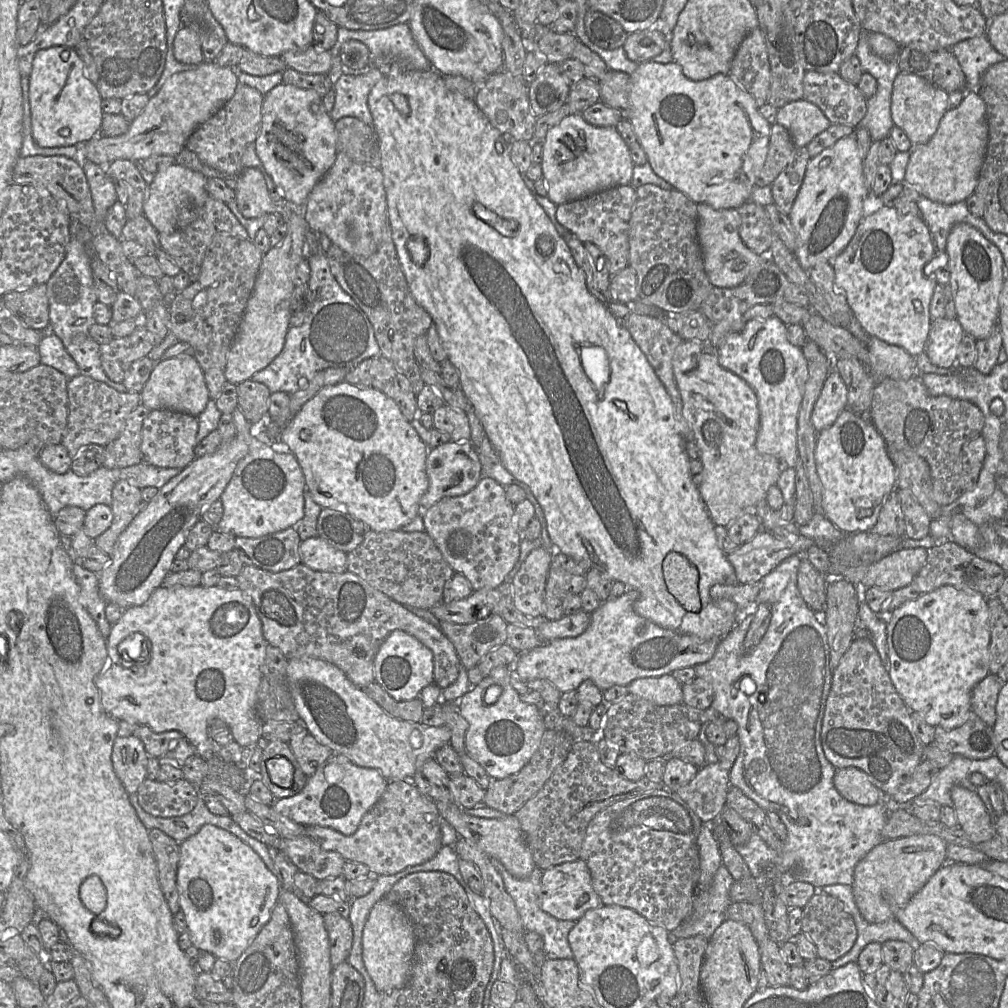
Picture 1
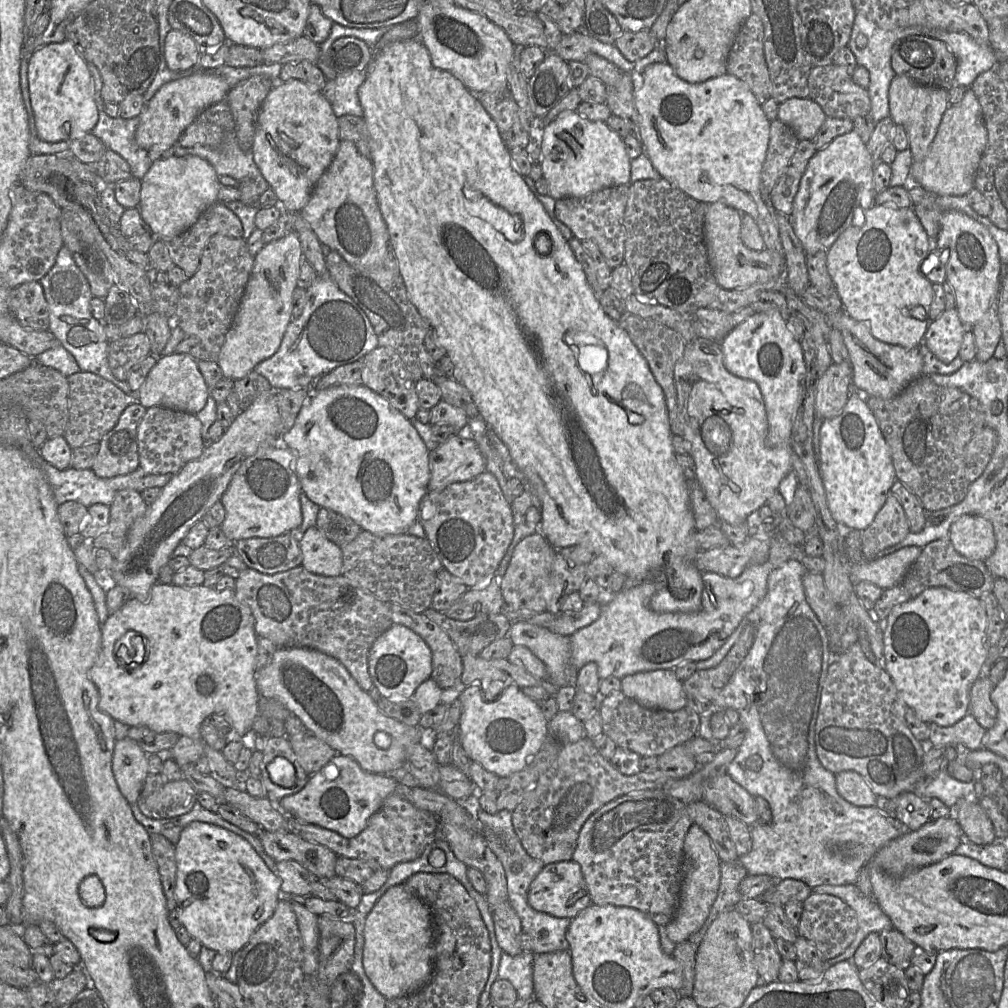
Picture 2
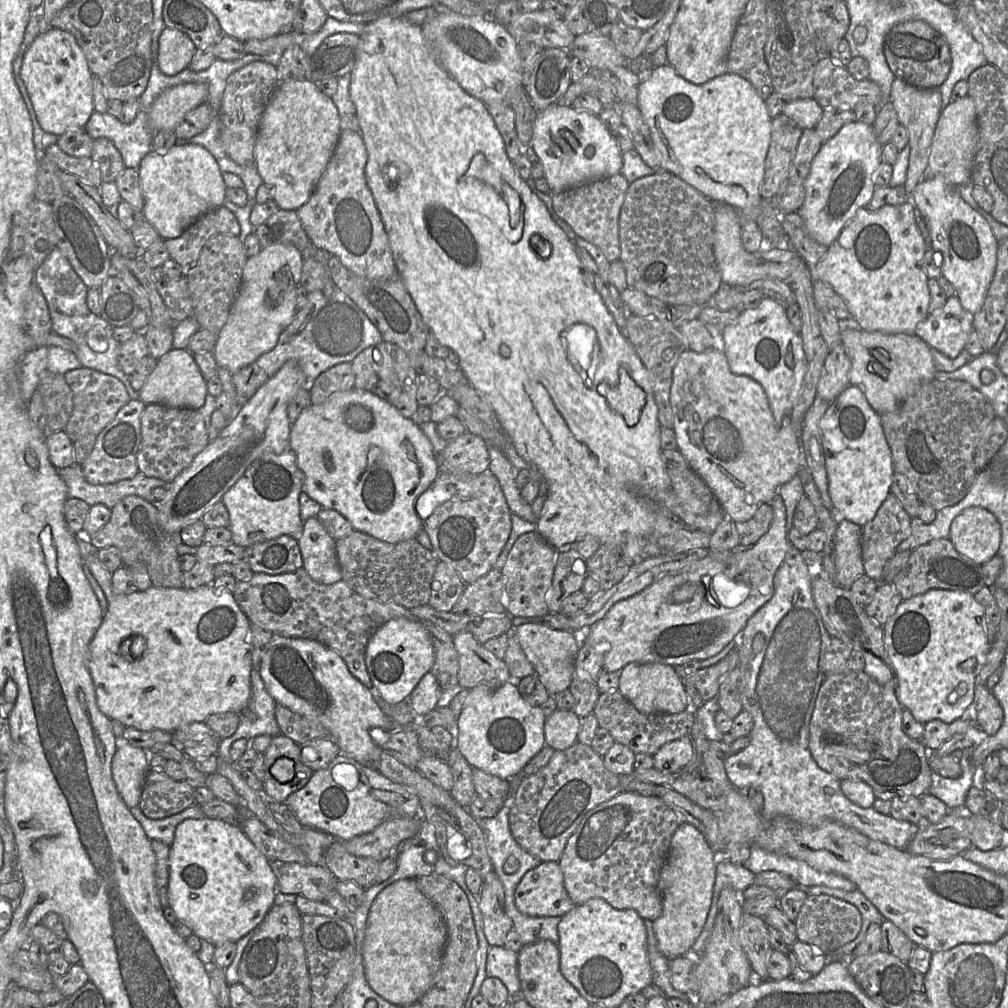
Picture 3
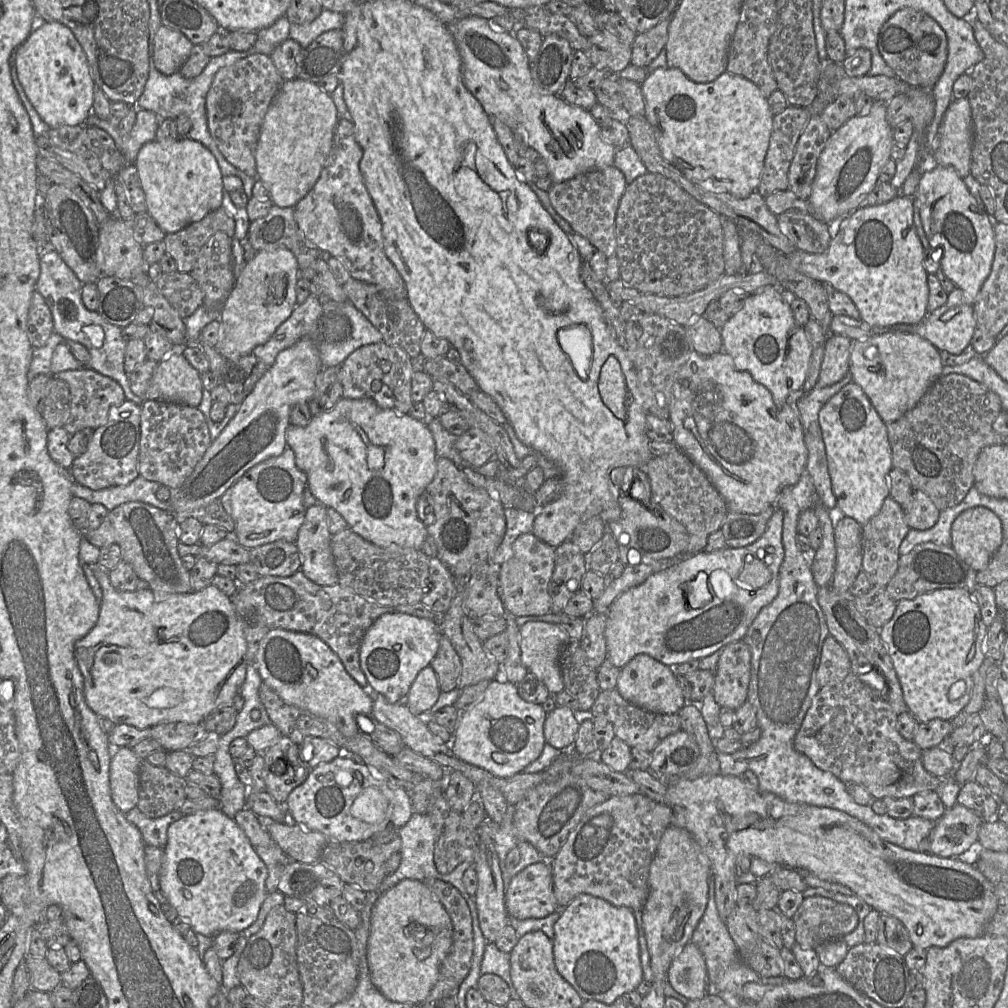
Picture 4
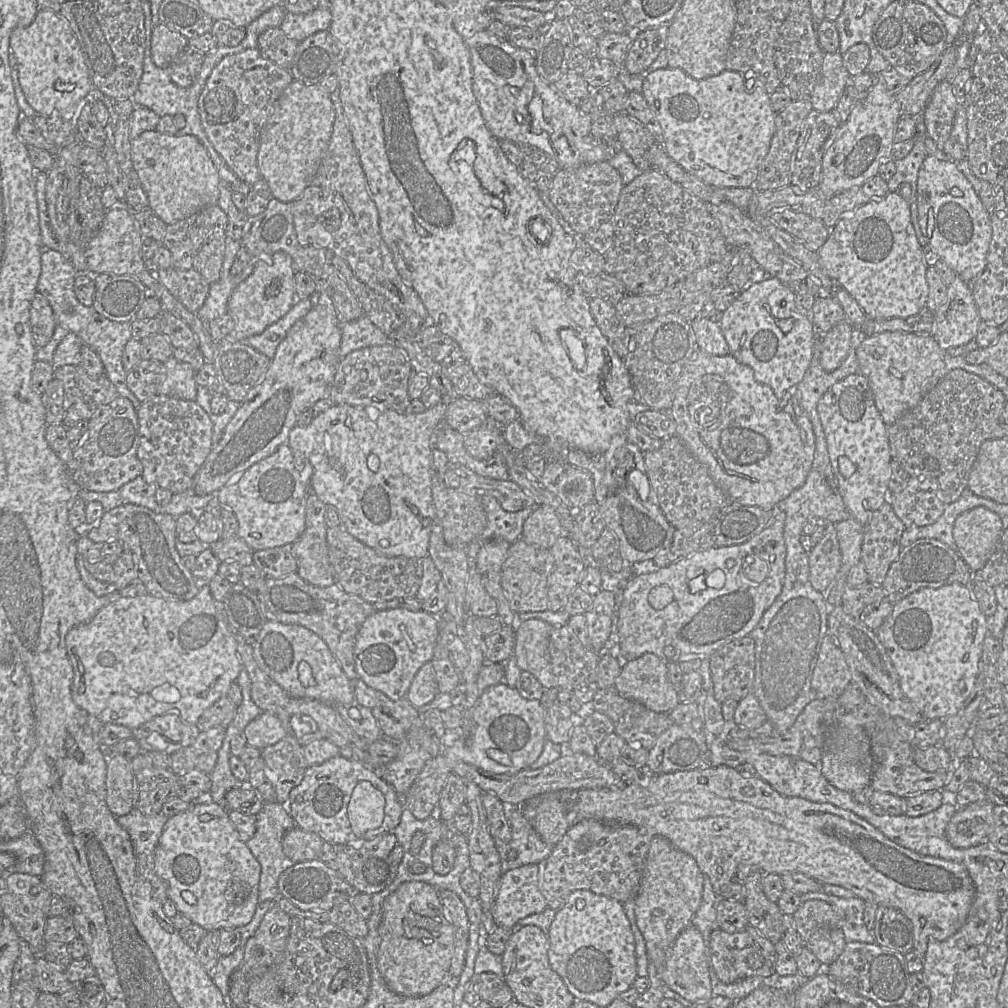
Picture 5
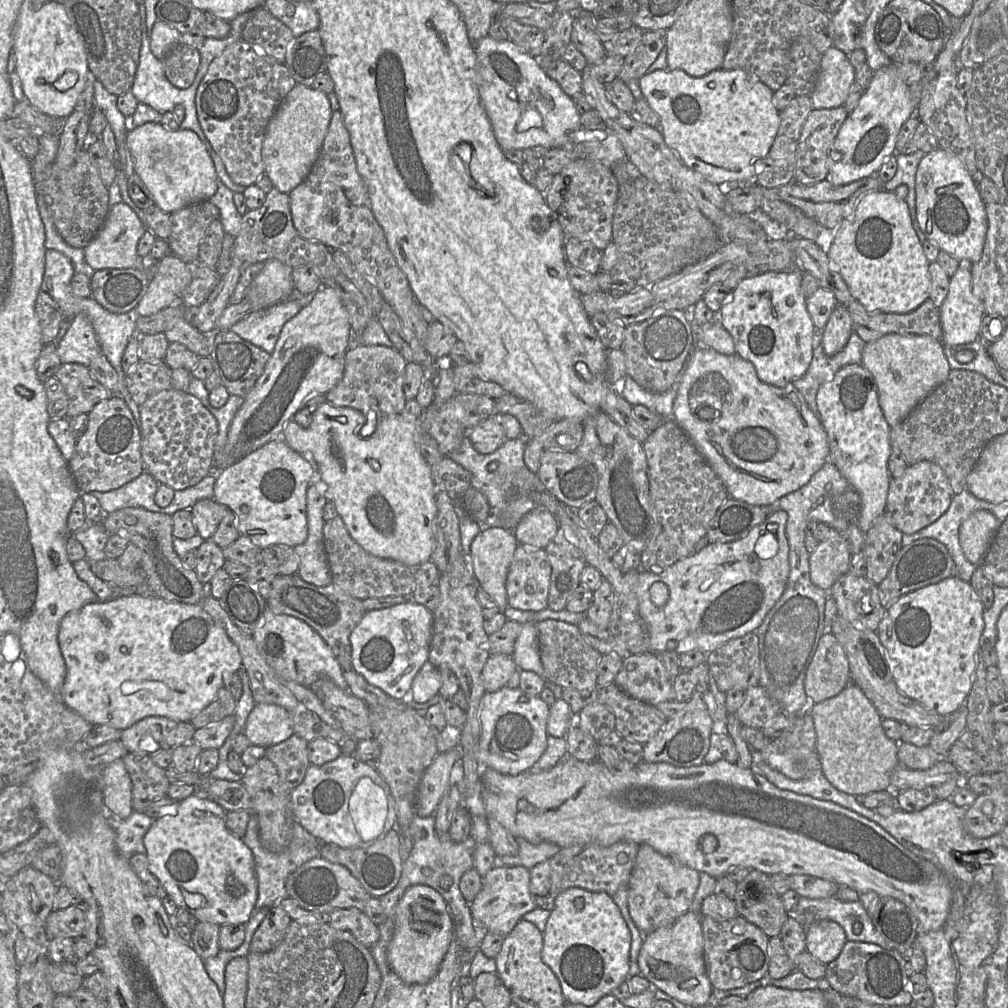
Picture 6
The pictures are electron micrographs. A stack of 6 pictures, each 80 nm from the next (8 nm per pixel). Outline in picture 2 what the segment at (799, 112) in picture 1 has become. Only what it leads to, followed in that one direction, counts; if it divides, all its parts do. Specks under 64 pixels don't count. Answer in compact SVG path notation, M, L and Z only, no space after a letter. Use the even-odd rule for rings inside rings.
M791 98L780 103L778 119L788 125L798 139L812 140L827 116L812 99Z

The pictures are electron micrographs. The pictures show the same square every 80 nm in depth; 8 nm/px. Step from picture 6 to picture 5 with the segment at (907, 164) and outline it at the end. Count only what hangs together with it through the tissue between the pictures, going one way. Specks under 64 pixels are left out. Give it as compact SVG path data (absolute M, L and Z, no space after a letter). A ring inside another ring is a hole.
M923 116L917 117L916 133L914 136L914 146L910 153L903 159L896 160L896 173L887 181L890 192L898 192L902 183L911 185L911 196L908 199L911 211L911 219L918 241L922 247L928 244L928 239L923 235L919 219L917 206L917 181L918 173L924 159L928 155L924 144L924 138L928 135L924 124Z

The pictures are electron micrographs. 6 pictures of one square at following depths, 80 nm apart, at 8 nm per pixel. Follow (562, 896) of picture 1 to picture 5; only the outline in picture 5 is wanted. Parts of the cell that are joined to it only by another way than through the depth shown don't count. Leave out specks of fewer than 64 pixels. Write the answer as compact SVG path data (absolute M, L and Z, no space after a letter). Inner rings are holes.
M528 864L501 875L492 908L492 917L498 927L512 929L519 920L547 908L538 886L538 870L537 864Z

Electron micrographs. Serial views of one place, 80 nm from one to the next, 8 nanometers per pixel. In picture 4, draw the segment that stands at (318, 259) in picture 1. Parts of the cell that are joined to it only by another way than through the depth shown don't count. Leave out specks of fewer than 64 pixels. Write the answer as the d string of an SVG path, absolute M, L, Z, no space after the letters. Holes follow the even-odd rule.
M311 293L304 303L294 308L292 314L265 344L254 348L253 354L270 367L282 350L303 338L309 338L316 344L322 368L339 367L356 349L383 341L380 331L349 300L345 302L330 300L326 304L321 304L319 297Z

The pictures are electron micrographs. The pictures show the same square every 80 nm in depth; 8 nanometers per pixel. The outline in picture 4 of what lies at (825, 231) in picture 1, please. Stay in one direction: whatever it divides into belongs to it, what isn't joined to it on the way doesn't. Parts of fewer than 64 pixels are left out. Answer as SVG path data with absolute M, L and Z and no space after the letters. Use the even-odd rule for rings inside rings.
M874 101L867 115L847 120L831 134L821 152L808 201L812 215L826 224L841 221L857 210L862 199L873 191L882 167L891 159L894 130L886 120L886 105Z

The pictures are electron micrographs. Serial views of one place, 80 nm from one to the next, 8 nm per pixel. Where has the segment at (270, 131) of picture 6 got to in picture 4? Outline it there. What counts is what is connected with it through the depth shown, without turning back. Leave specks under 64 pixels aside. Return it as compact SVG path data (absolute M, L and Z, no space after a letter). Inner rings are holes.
M298 78L283 82L266 112L255 149L257 178L270 192L273 204L294 207L313 188L331 151L338 121L331 96L318 84Z

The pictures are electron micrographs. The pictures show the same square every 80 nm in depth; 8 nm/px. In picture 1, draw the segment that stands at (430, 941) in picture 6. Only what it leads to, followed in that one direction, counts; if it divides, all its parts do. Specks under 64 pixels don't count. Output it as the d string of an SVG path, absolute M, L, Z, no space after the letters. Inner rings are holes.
M388 899L379 900L364 926L362 955L366 970L380 992L392 992L408 983L414 948L414 929L406 912Z

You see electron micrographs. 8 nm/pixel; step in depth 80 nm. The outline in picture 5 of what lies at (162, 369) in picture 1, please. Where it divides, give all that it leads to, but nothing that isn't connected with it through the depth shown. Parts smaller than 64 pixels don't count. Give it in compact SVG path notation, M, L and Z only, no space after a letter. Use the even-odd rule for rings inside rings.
M170 357L165 362L165 367L166 378L158 389L158 394L196 401L196 371L189 364L174 357Z

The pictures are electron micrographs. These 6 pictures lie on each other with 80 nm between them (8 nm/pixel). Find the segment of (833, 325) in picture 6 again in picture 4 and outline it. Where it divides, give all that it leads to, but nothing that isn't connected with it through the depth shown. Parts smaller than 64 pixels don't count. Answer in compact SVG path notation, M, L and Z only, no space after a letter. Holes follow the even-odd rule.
M838 334L827 336L820 374L815 387L831 386L848 373L851 345L852 340L846 336Z

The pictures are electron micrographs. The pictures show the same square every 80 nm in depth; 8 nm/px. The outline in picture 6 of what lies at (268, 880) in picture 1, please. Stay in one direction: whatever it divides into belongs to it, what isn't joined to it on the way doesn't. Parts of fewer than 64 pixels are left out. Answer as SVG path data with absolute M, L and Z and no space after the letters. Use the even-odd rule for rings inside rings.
M195 794L178 802L177 810L168 815L162 816L154 821L150 829L144 836L144 846L148 858L148 868L150 872L162 883L163 887L170 895L179 908L187 909L190 914L194 915L198 921L210 922L222 925L240 925L246 924L255 910L258 898L258 880L255 872L255 861L251 849L245 845L243 840L231 832L226 826L227 812L223 807L206 797L199 797Z

